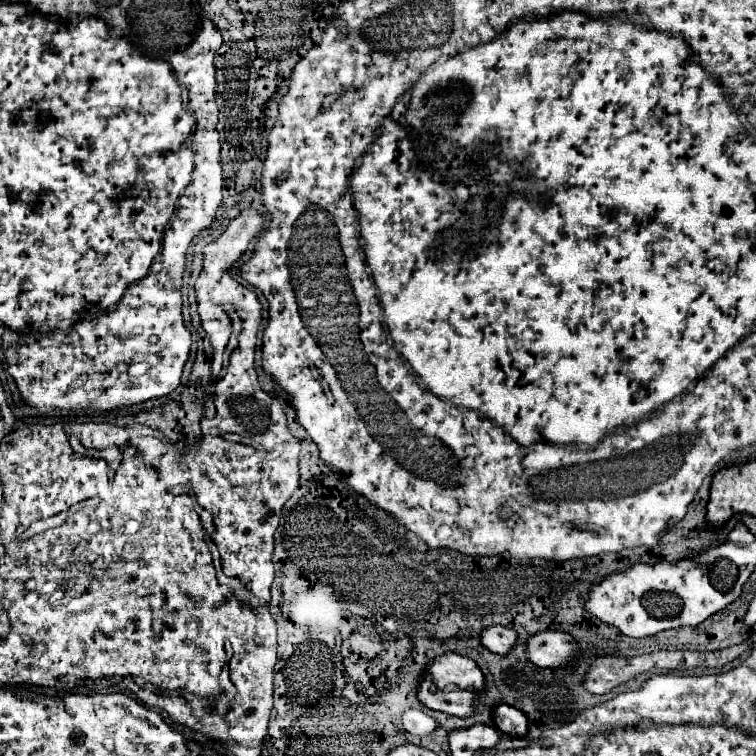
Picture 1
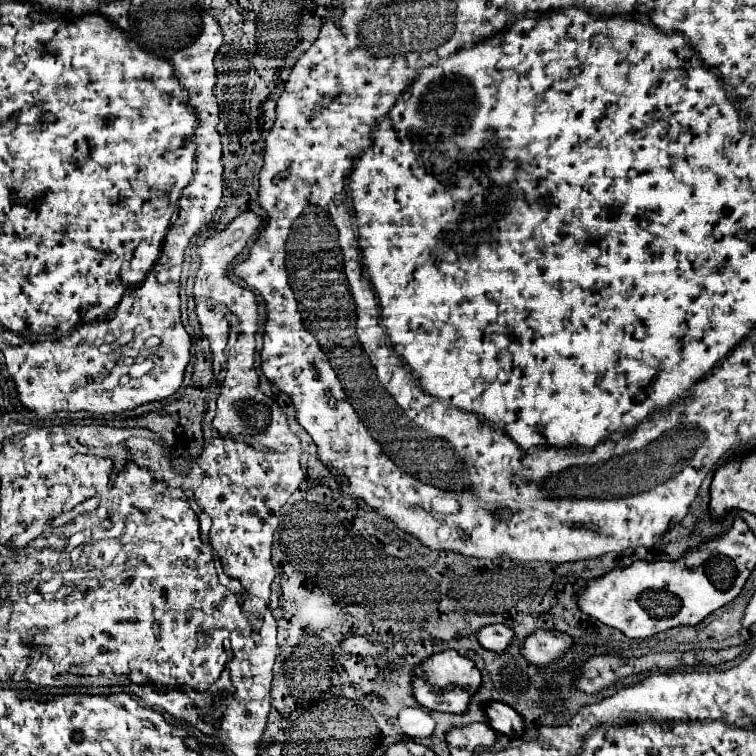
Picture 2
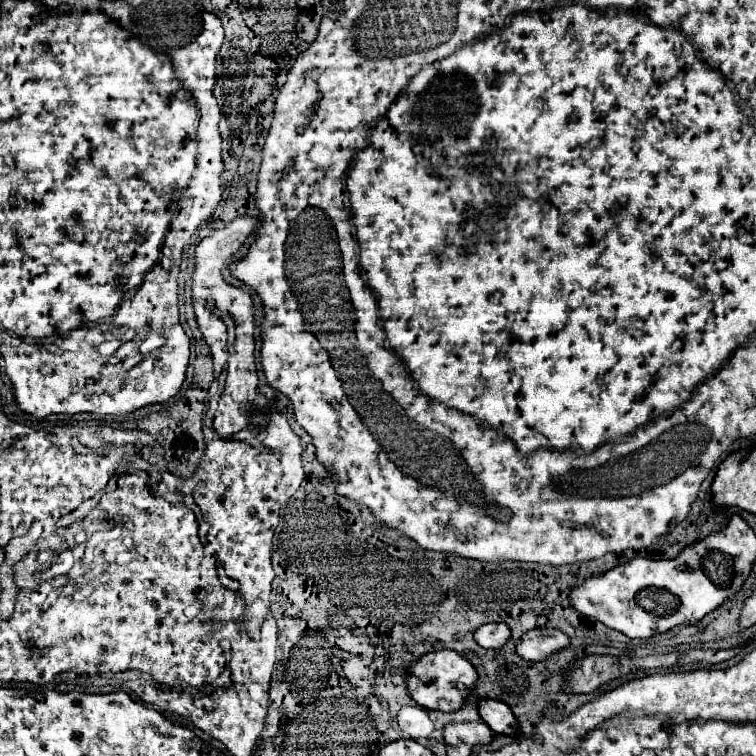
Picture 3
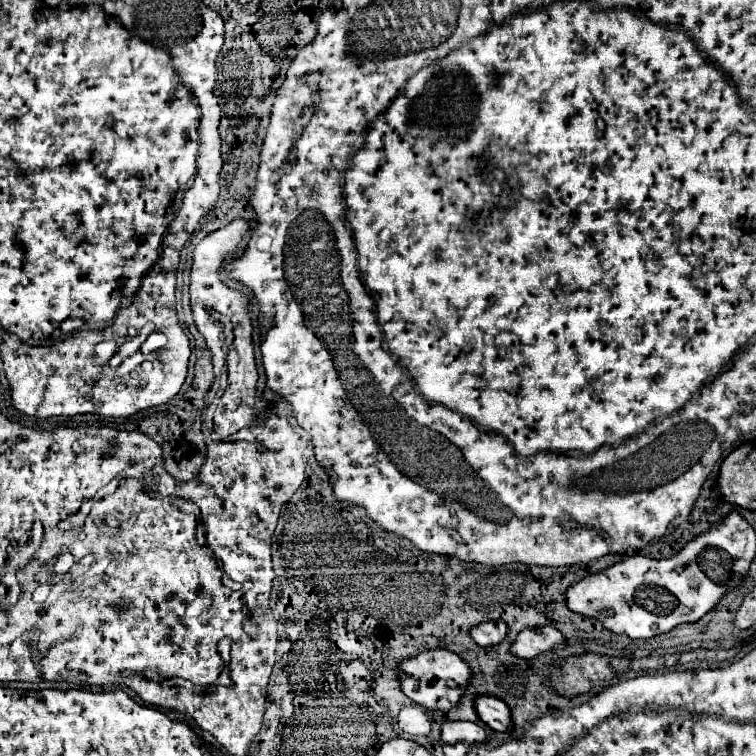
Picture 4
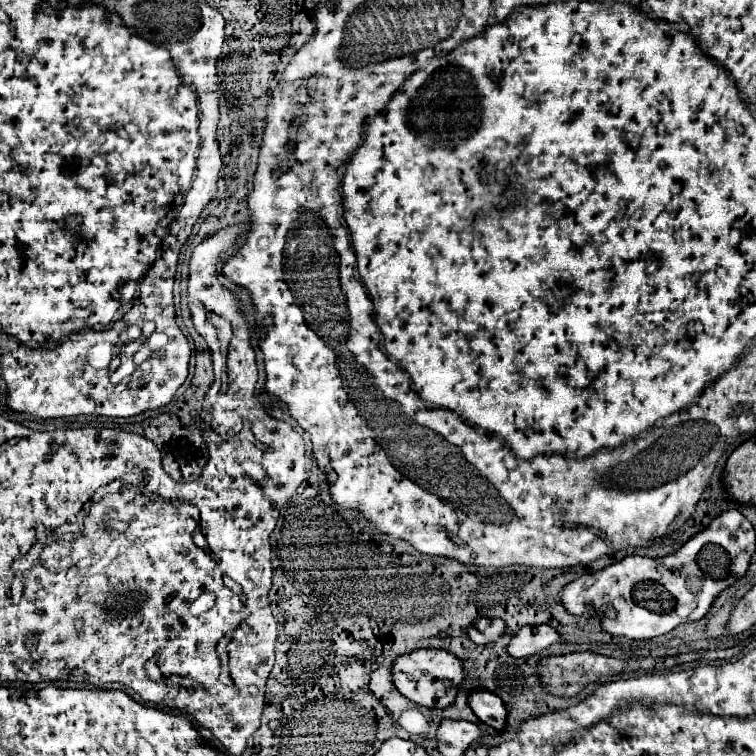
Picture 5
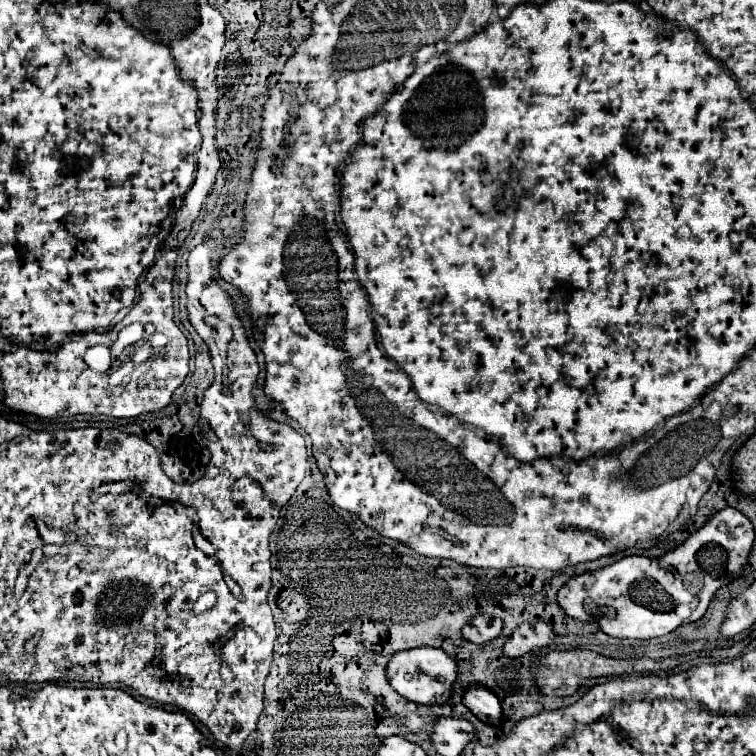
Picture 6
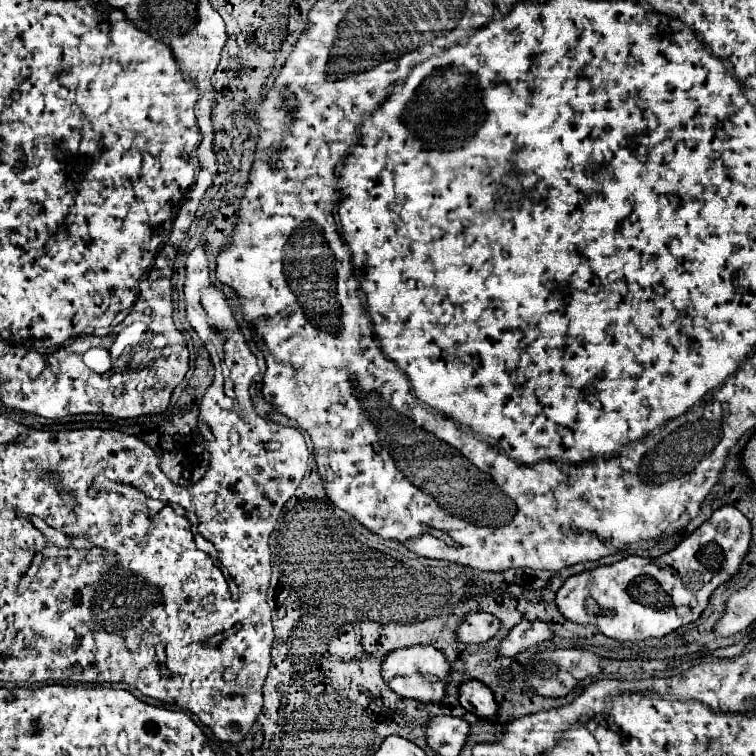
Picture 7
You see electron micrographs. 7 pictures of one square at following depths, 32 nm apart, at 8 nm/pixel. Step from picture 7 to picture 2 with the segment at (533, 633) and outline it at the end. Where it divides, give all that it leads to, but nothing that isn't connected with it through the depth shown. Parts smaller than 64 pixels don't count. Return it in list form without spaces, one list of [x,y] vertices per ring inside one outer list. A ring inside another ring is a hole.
[[[540,630],[526,638],[522,646],[522,654],[528,662],[536,666],[548,666],[552,662],[558,662],[566,656],[566,652],[572,648],[574,640],[572,636],[558,632],[558,630]]]

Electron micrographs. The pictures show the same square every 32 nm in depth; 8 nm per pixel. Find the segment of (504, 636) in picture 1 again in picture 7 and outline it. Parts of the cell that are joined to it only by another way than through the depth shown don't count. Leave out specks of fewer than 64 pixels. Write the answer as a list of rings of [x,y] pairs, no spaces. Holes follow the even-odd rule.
[[[472,612],[466,616],[464,624],[458,628],[460,642],[474,642],[482,644],[494,638],[500,630],[500,620],[486,612]]]

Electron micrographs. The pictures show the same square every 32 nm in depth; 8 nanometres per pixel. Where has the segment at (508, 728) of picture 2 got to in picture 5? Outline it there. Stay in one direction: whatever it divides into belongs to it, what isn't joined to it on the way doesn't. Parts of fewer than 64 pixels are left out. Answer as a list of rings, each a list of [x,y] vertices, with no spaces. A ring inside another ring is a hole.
[[[474,692],[470,696],[470,704],[472,704],[472,710],[476,712],[476,716],[480,718],[480,722],[492,726],[494,730],[506,728],[508,712],[500,698],[496,698],[490,692]]]

